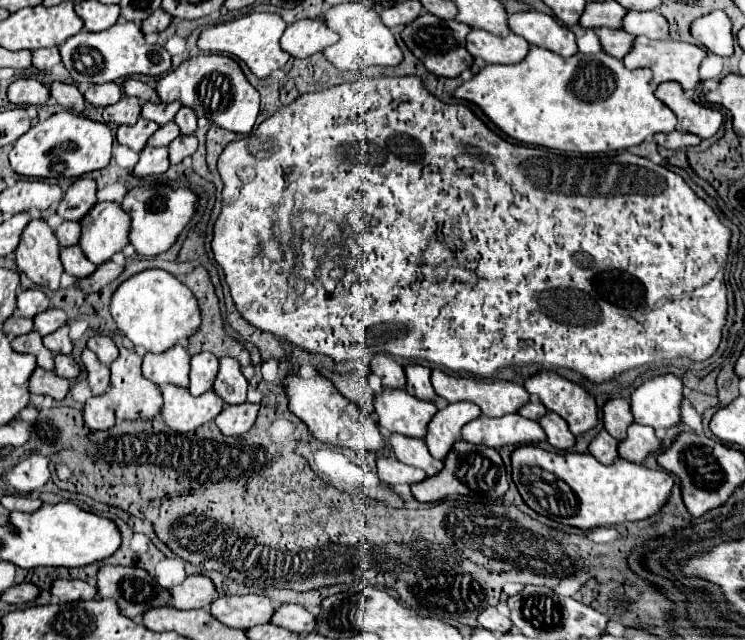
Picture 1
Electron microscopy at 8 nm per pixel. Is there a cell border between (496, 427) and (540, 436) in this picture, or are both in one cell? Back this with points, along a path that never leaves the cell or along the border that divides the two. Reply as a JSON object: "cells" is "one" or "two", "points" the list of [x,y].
{"cells":"one","points":[[508,432]]}

